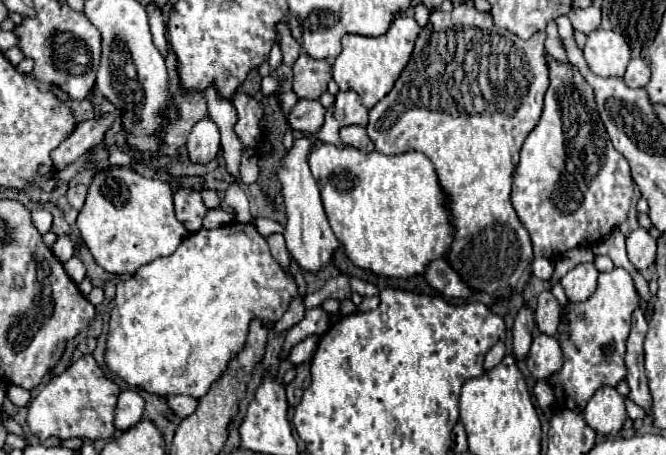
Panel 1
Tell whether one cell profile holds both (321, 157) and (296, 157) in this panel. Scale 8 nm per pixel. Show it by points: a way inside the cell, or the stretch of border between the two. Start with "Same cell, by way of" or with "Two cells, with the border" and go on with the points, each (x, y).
Two cells, with the border (314, 142), (312, 153), (308, 158), (308, 164), (313, 177), (317, 180), (325, 215), (335, 236)

